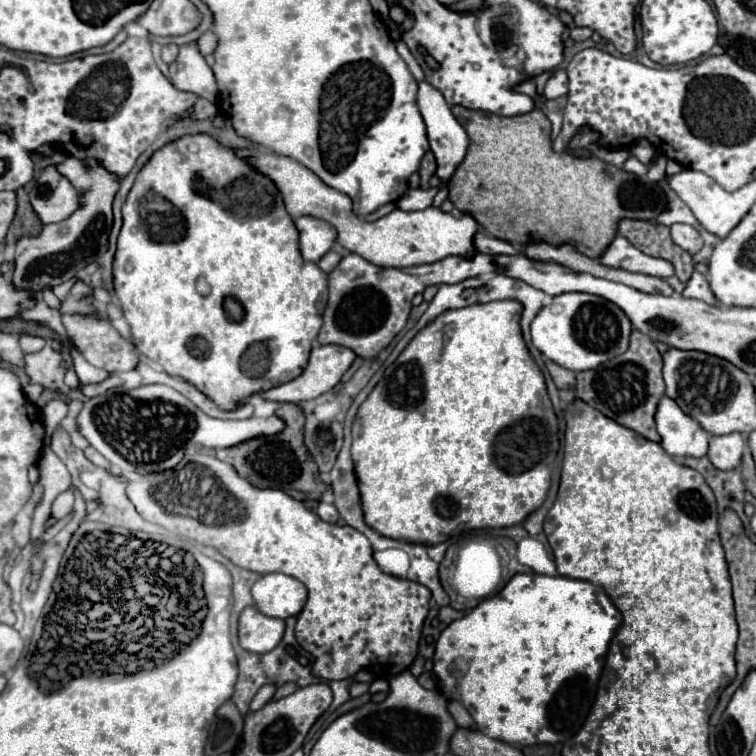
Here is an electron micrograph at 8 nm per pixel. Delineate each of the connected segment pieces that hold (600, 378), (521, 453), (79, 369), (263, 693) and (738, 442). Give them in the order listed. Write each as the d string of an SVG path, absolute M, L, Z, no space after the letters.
M633 330L631 334L631 344L629 350L599 368L585 370L577 374L577 384L575 392L577 396L587 402L591 408L599 410L607 418L615 420L617 424L631 428L633 432L645 436L647 440L659 442L657 430L655 430L655 410L657 410L657 400L665 394L665 382L663 382L663 356L659 354L657 346L649 336L643 332Z
M499 300L487 304L471 304L457 310L445 310L441 316L437 316L423 330L417 332L417 336L407 344L407 348L399 354L399 358L385 370L385 376L367 396L367 400L359 406L359 412L353 422L351 454L353 454L355 472L359 480L365 522L377 532L381 532L383 536L405 540L405 542L417 542L417 544L421 542L437 544L441 540L441 532L447 536L459 524L465 524L471 530L513 526L523 522L531 512L535 512L543 504L551 484L549 466L553 466L559 450L559 436L557 436L559 420L553 412L547 394L545 376L539 370L539 366L531 360L529 350L525 346L521 326L519 326L521 312L523 312L523 304L517 300Z
M71 348L71 356L73 356L73 370L77 372L79 376L79 382L85 386L85 384L95 384L95 382L101 382L105 380L109 374L101 368L95 368L93 364L89 364L81 352L77 352L75 348Z
M265 684L265 686L261 686L261 690L255 694L255 698L251 700L251 706L249 706L249 710L257 710L257 708L261 708L261 706L265 706L271 698L273 698L273 694L275 694L275 690L277 690L277 684Z
M739 432L725 436L711 436L709 440L709 460L719 470L733 470L741 464L743 438Z

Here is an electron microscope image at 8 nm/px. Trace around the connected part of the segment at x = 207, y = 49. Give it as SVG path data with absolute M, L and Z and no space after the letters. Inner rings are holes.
M209 30L209 32L205 32L205 34L199 38L199 52L201 52L203 56L207 56L207 54L213 54L215 48L217 48L217 36Z

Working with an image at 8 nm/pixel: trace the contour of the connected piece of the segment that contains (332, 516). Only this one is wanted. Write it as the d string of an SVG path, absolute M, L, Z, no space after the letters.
M321 502L319 508L317 508L317 514L319 514L325 522L337 522L337 520L339 520L339 512L337 512L337 508L335 508L333 504Z

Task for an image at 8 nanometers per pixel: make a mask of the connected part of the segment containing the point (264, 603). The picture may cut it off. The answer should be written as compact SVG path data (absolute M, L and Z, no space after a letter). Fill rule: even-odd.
M265 574L251 588L255 606L273 618L297 616L307 602L307 588L287 574Z

